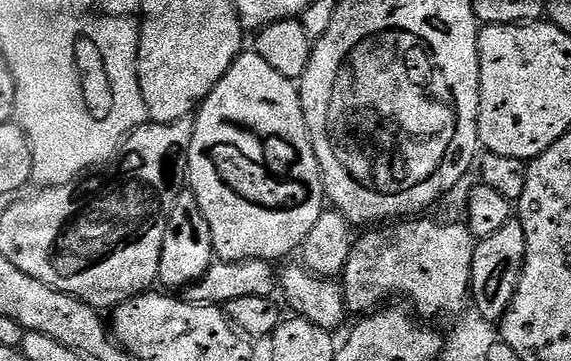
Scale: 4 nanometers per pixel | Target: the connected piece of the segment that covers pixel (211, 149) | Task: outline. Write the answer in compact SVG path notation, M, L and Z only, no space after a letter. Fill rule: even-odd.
M242 52L231 64L231 68L215 84L215 88L205 97L193 118L193 135L189 149L189 168L187 171L187 186L193 191L195 200L199 200L199 208L203 208L203 216L207 216L207 228L211 228L213 253L222 262L238 262L239 260L263 260L273 262L277 258L285 258L289 253L300 251L303 240L307 240L307 232L311 232L315 220L319 220L322 210L326 209L325 183L321 180L319 160L315 156L315 148L311 144L311 136L307 132L307 120L303 116L300 89L294 79L279 76L263 56L256 52Z

